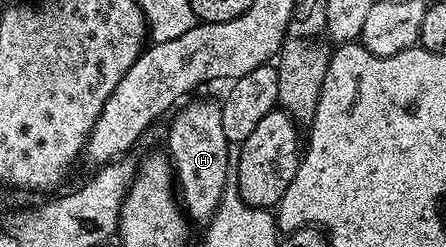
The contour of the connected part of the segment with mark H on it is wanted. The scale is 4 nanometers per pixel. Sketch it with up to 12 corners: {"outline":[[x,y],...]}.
{"outline":[[216,101],[172,115],[167,157],[190,223],[208,224],[231,178]]}

